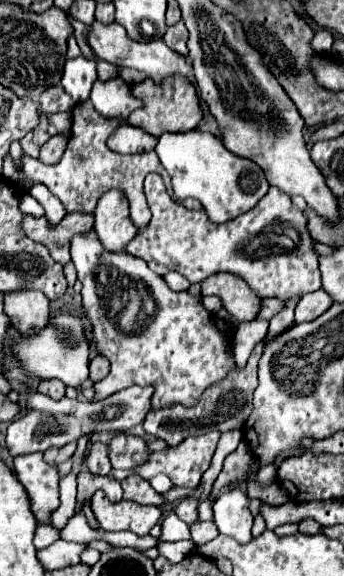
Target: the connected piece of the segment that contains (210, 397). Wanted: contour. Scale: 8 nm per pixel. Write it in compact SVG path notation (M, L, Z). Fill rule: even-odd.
M257 343L257 347L249 357L247 367L231 371L231 375L227 375L227 379L223 379L223 383L209 387L195 407L171 405L167 409L151 411L145 417L145 431L157 439L167 441L171 447L177 447L179 443L183 443L183 439L187 439L191 435L205 435L207 431L213 431L215 427L219 427L219 431L243 427L253 411L253 391L258 385L258 361L263 351L264 343Z

